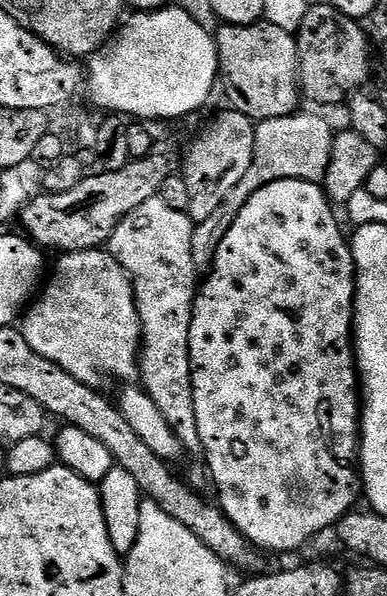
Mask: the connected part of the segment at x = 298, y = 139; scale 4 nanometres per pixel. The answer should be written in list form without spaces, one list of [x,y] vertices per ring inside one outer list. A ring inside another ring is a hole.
[[[288,115],[274,119],[262,119],[255,129],[255,153],[251,161],[251,169],[243,173],[239,185],[231,189],[223,197],[219,209],[207,217],[207,221],[196,224],[193,228],[193,260],[198,269],[209,269],[217,255],[219,245],[231,229],[235,217],[239,217],[239,209],[247,205],[247,201],[263,185],[271,185],[284,179],[298,179],[308,183],[321,183],[327,173],[327,165],[331,161],[331,149],[335,138],[335,127],[332,127],[321,115]]]

